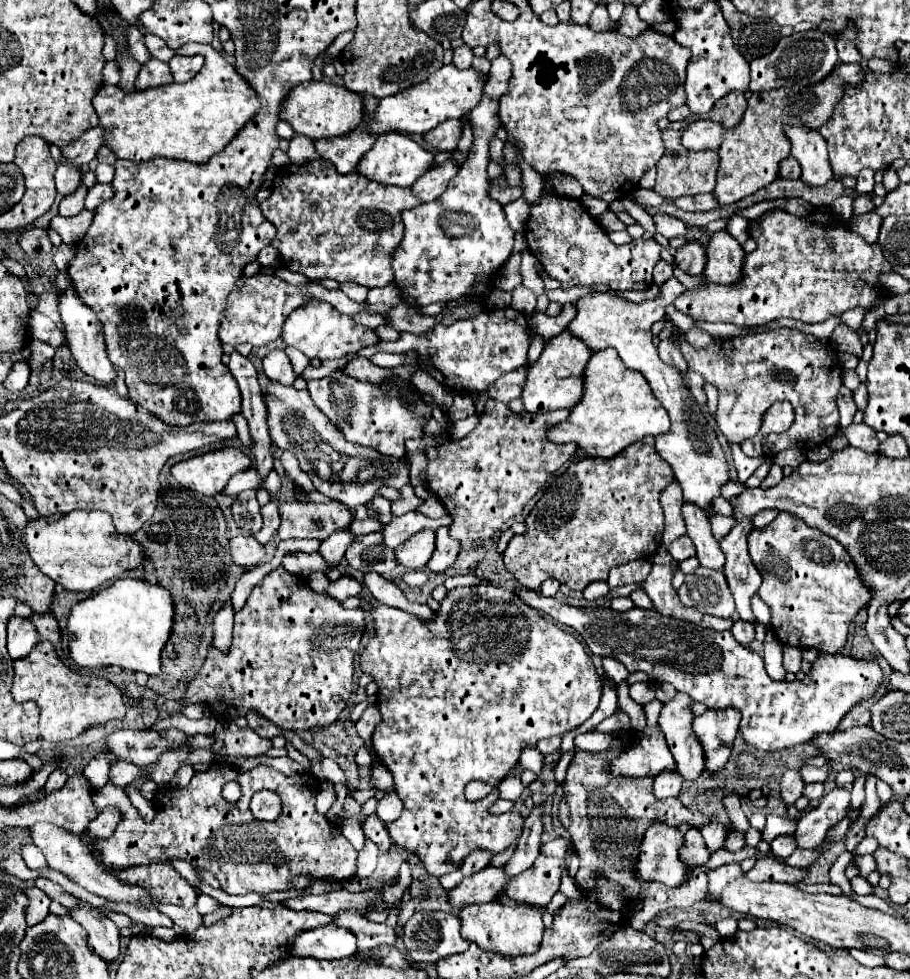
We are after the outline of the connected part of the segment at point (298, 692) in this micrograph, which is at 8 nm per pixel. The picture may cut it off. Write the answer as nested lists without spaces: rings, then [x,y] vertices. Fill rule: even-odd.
[[[277,567],[253,587],[243,609],[235,613],[229,655],[211,645],[203,667],[195,679],[187,683],[181,703],[205,703],[219,723],[227,723],[239,715],[255,711],[273,721],[277,727],[289,731],[313,729],[317,725],[329,727],[339,719],[353,693],[353,657],[359,649],[363,629],[363,609],[343,609],[337,599],[315,593],[303,577]]]

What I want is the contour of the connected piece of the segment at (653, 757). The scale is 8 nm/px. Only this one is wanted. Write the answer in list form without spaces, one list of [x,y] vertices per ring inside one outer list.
[[[655,725],[637,733],[635,743],[619,757],[611,759],[607,769],[611,775],[641,779],[657,777],[661,771],[677,771],[677,765],[673,763],[673,755],[661,735],[661,729]]]

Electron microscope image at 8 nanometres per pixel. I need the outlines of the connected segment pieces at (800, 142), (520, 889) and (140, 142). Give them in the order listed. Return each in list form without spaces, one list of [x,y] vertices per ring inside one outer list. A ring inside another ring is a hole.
[[[785,127],[785,137],[791,143],[791,155],[801,163],[801,181],[809,185],[825,185],[833,179],[833,171],[827,159],[827,145],[819,131]]]
[[[539,855],[533,867],[529,867],[527,871],[509,881],[507,885],[509,899],[519,903],[547,905],[551,897],[559,891],[563,867],[565,867],[563,859]]]
[[[189,43],[179,49],[181,53],[201,53],[205,57],[203,69],[187,83],[169,83],[165,87],[151,87],[145,91],[125,93],[119,85],[103,85],[95,95],[95,111],[99,115],[99,125],[105,129],[103,141],[115,153],[117,159],[129,161],[149,161],[153,157],[171,157],[191,163],[205,165],[213,155],[223,151],[223,147],[235,137],[235,133],[253,119],[259,111],[259,99],[251,85],[235,71],[235,67],[217,53],[211,45]]]

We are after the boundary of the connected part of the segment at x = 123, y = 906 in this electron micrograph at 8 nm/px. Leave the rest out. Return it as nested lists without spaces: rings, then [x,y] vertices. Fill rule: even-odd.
[[[107,901],[107,907],[113,909],[113,911],[119,911],[119,913],[125,913],[127,917],[131,917],[135,923],[141,923],[141,925],[147,925],[147,927],[155,927],[155,925],[163,925],[163,927],[173,927],[173,921],[159,913],[157,909],[145,909],[145,907],[137,907],[137,905],[131,905],[131,903],[113,903],[113,901]]]

